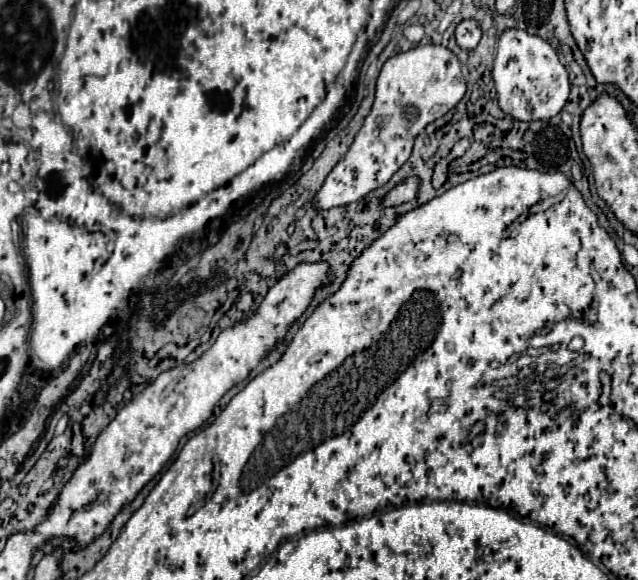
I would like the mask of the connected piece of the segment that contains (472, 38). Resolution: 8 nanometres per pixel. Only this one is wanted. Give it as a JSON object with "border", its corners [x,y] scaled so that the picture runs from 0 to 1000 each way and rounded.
{"border":[[[740,31],[724,34],[724,38],[715,45],[715,69],[718,69],[718,76],[721,76],[724,83],[730,83],[730,86],[746,83],[752,62],[755,62],[752,41],[749,41],[746,34],[740,34]]]}

